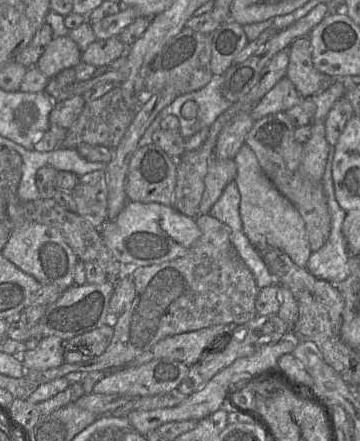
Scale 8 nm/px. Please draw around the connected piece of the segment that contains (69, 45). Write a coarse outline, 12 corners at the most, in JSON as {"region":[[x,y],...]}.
{"region":[[55,36],[36,67],[47,78],[81,61],[78,44]]}

